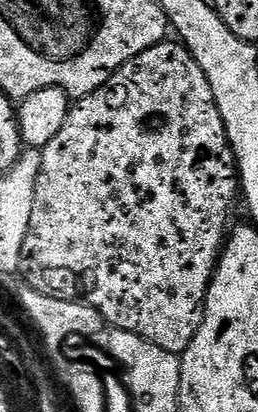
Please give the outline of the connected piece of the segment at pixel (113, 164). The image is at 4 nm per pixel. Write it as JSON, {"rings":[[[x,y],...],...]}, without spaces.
{"rings":[[[174,39],[148,47],[148,51],[136,55],[131,61],[124,63],[124,67],[117,69],[108,79],[108,83],[104,83],[87,97],[77,98],[70,106],[68,119],[64,119],[64,127],[60,127],[59,133],[52,138],[52,143],[45,145],[41,151],[40,175],[36,175],[32,215],[29,216],[22,262],[18,267],[20,277],[37,293],[49,297],[65,297],[91,305],[107,326],[114,325],[110,327],[143,337],[148,343],[164,351],[181,355],[188,343],[196,339],[196,331],[200,331],[210,280],[214,277],[214,269],[218,265],[218,258],[222,256],[222,246],[228,236],[230,212],[234,209],[234,200],[239,200],[240,197],[234,152],[230,150],[224,119],[220,119],[212,87],[208,87],[208,79],[204,71],[200,71],[200,63],[194,61],[194,56],[187,51],[185,45]]]}

